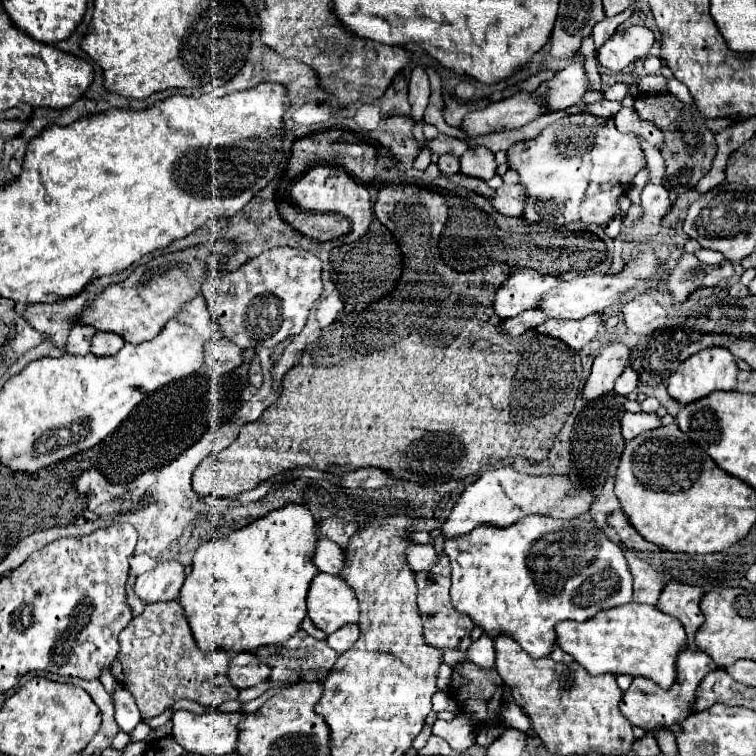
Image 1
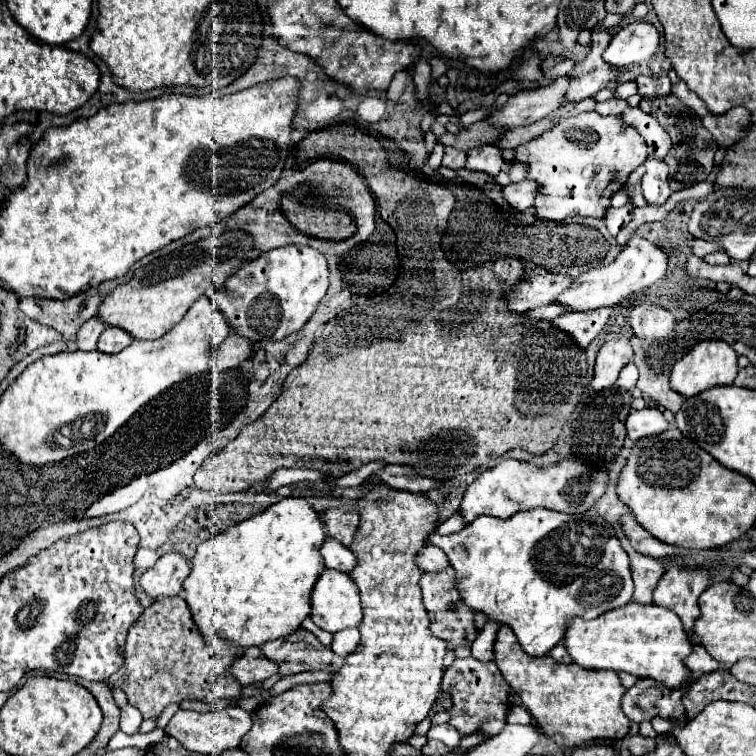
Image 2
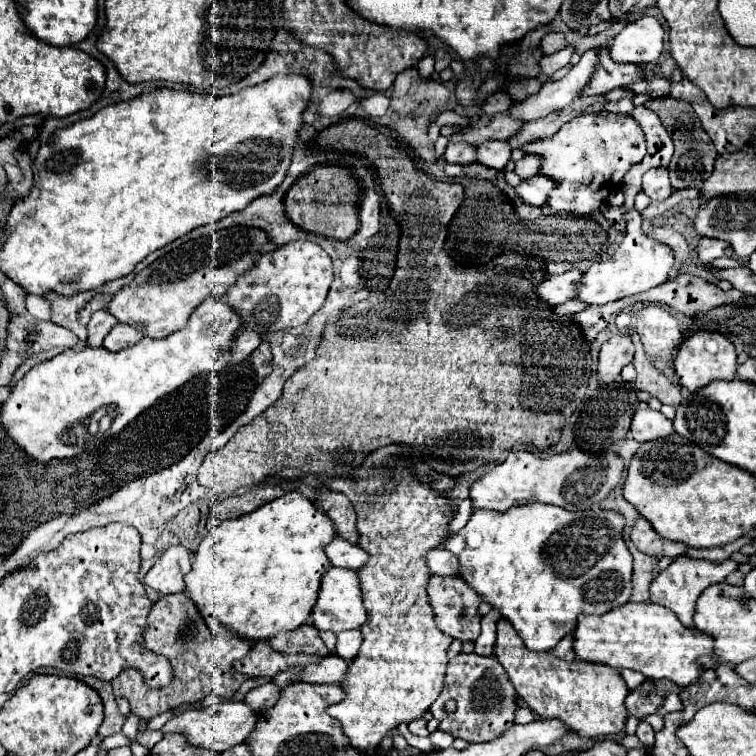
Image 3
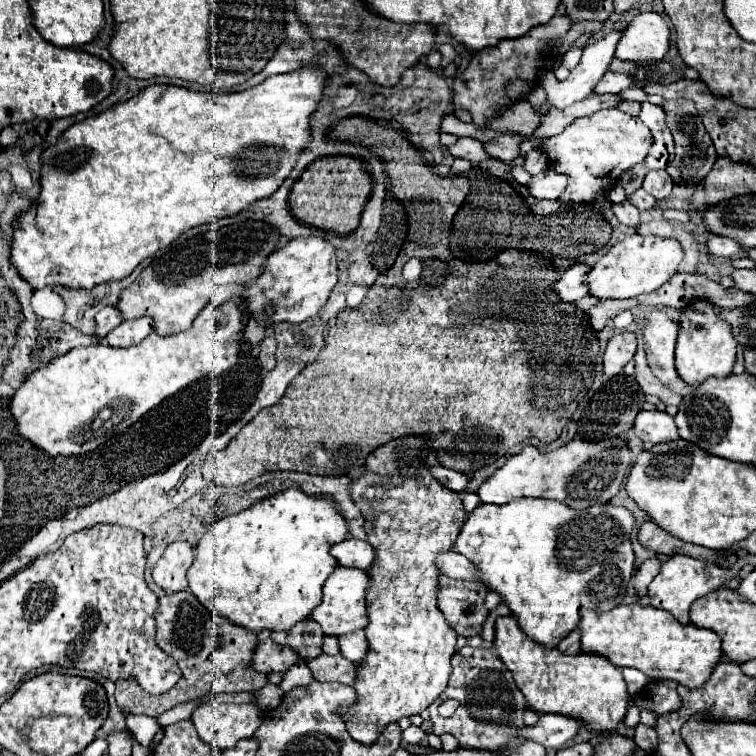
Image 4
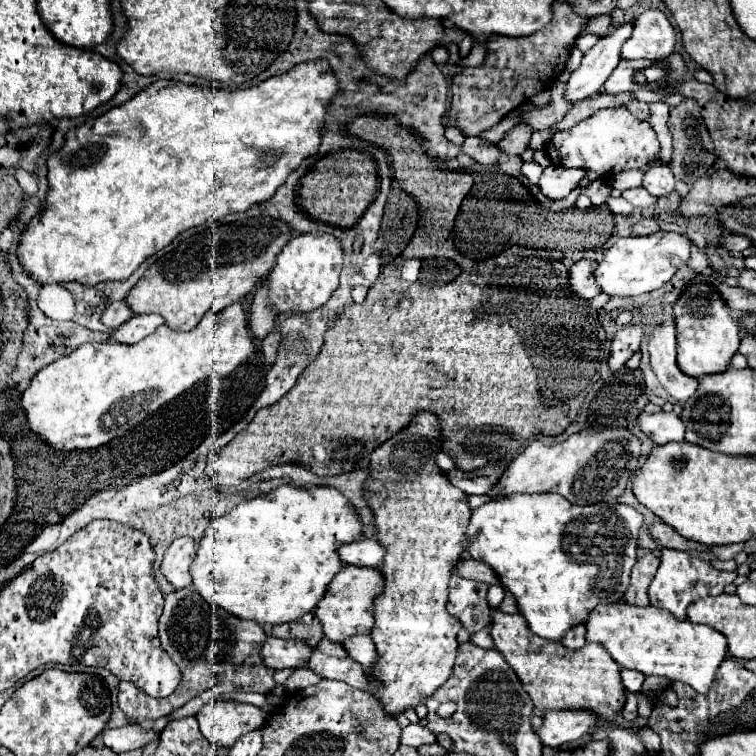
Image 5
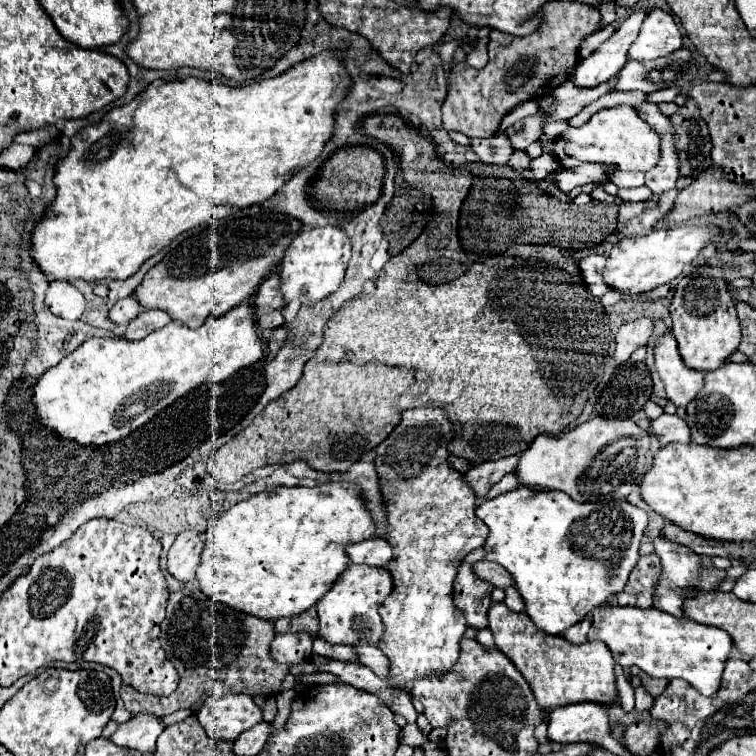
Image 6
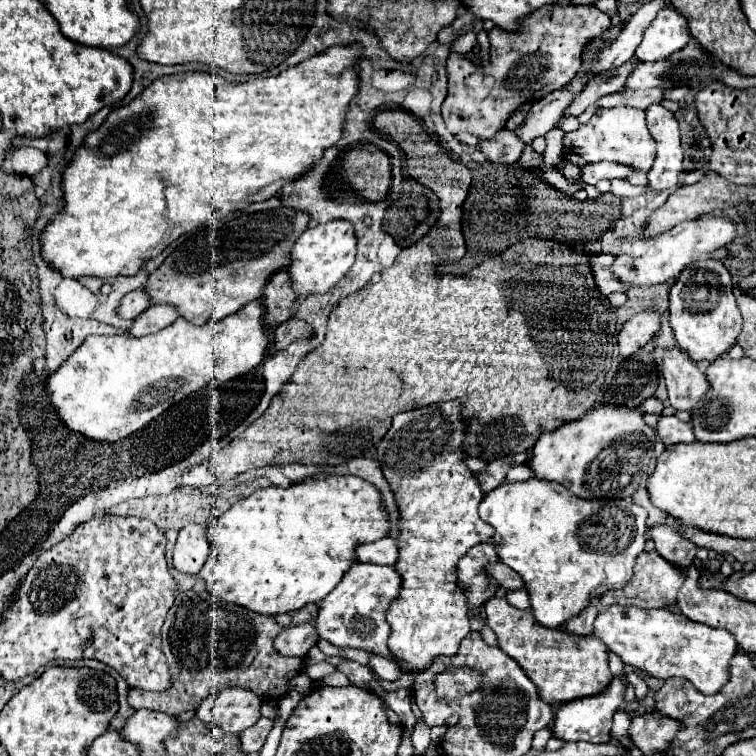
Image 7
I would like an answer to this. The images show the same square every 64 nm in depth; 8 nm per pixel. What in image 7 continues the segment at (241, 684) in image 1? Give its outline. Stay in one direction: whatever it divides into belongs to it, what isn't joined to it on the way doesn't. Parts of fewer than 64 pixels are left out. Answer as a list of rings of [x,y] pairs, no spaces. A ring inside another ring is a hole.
[[[314,622],[310,626],[294,626],[286,628],[278,634],[274,640],[274,648],[282,656],[294,656],[294,658],[306,658],[308,650],[316,644],[318,634],[314,630]]]

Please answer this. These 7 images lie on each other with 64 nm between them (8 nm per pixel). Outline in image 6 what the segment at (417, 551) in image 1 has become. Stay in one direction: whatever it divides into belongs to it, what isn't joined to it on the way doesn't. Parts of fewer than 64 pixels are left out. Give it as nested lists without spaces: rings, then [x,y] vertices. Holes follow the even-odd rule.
[[[478,560],[472,564],[472,572],[480,578],[490,582],[496,588],[508,588],[510,586],[510,574],[506,574],[498,564],[490,562],[490,560]]]

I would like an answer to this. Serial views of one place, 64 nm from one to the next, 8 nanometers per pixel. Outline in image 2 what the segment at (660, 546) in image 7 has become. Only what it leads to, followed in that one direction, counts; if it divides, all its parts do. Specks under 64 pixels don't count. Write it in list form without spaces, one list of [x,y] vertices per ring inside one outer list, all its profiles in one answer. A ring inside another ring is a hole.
[[[670,568],[654,590],[654,604],[672,610],[684,624],[692,644],[696,646],[696,636],[692,634],[694,622],[700,618],[698,596],[706,590],[710,576],[704,570]]]

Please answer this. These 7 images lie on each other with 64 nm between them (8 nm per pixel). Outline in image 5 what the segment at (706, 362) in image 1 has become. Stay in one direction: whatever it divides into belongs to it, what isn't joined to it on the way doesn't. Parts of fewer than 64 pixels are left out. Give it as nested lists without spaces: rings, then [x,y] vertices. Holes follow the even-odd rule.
[[[696,276],[696,280],[684,290],[674,306],[676,332],[678,332],[678,368],[692,378],[702,378],[706,374],[726,372],[732,356],[738,352],[740,336],[738,324],[732,320],[730,310],[718,298],[718,292],[708,284],[706,278]]]

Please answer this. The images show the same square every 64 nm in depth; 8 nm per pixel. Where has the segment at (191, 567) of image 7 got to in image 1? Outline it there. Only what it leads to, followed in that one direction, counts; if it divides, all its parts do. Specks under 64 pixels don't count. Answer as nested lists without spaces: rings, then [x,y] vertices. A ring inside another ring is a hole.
[[[170,560],[158,564],[154,570],[140,574],[134,582],[134,594],[146,604],[176,600],[182,584],[184,584],[184,568],[178,562]]]

